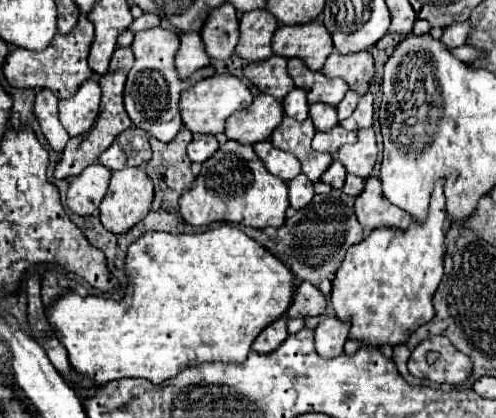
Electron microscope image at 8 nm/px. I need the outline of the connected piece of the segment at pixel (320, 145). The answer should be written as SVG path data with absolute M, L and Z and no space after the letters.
M335 126L327 132L315 132L313 148L317 152L329 152L331 156L335 156L337 148L341 148L341 144L353 144L353 142L357 142L357 132L349 132L341 126Z

